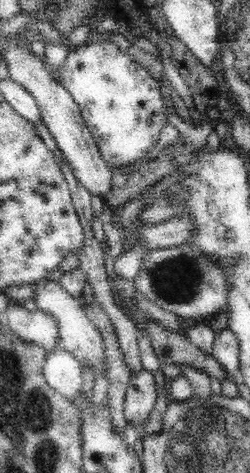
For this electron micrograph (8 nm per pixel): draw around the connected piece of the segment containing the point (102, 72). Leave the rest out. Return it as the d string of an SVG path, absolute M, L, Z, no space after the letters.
M32 20L24 28L24 32L41 32L48 38L49 44L66 46L68 55L66 60L59 68L60 78L57 80L72 95L72 98L79 106L82 118L86 121L94 142L97 144L98 152L102 155L102 161L110 166L111 172L116 169L130 169L137 171L140 162L148 160L148 152L154 144L160 140L160 132L168 122L168 116L164 112L164 97L160 91L161 82L156 80L152 74L144 69L132 56L120 50L112 40L101 42L84 43L82 46L72 45L68 37L60 34L57 29L49 22Z

